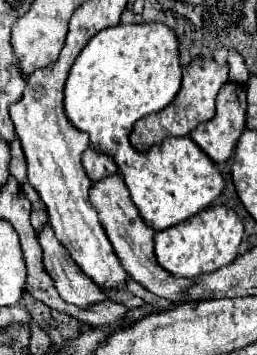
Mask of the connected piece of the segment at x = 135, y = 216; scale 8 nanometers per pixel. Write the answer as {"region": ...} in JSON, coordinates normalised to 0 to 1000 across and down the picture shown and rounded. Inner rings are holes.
{"region":[[[444,490],[428,501],[366,513],[350,530],[350,569],[374,580],[389,625],[405,631],[405,648],[412,648],[436,693],[444,693],[444,710],[467,727],[482,761],[506,772],[506,783],[623,839],[646,839],[646,845],[685,851],[685,856],[700,856],[700,851],[724,856],[732,839],[716,839],[716,834],[732,834],[732,817],[747,811],[747,789],[685,783],[685,777],[654,772],[607,738],[599,699],[591,699],[599,693],[599,648],[545,614],[545,597],[506,569],[506,546],[498,546],[482,507],[459,490]]]}

